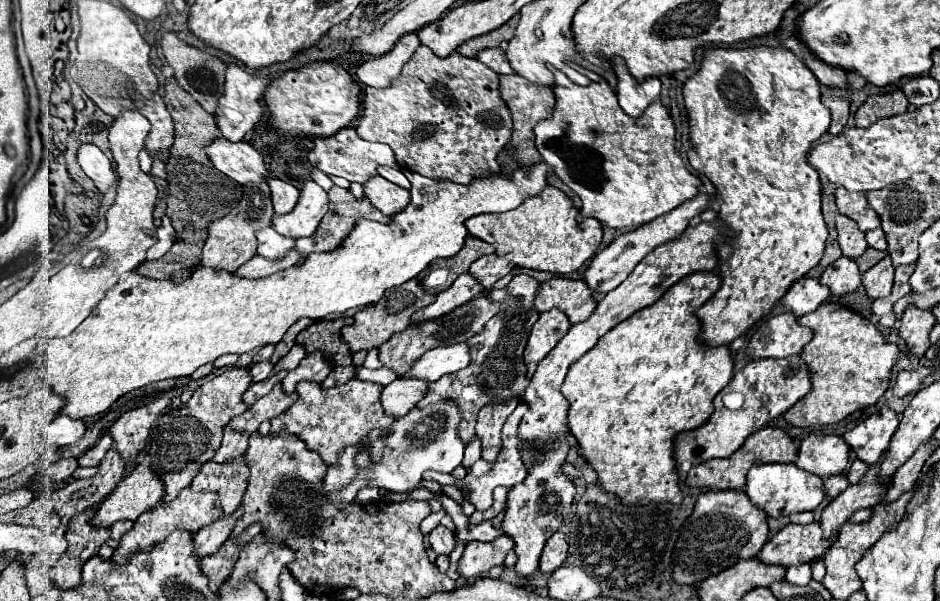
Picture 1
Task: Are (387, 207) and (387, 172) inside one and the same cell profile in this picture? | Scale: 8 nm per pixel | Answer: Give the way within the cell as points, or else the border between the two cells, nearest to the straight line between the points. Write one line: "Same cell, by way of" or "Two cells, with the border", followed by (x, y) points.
Two cells, with the border (378, 174), (381, 175), (381, 177), (385, 177), (387, 181), (391, 181), (391, 183), (394, 183), (399, 187), (403, 187), (403, 189), (409, 190)

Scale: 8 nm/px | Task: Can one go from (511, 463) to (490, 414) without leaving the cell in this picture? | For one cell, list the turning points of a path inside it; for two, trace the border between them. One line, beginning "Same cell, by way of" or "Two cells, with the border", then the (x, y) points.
Two cells, with the border (483, 462), (494, 464), (502, 447), (501, 431), (503, 425), (506, 418), (519, 406), (521, 401)

